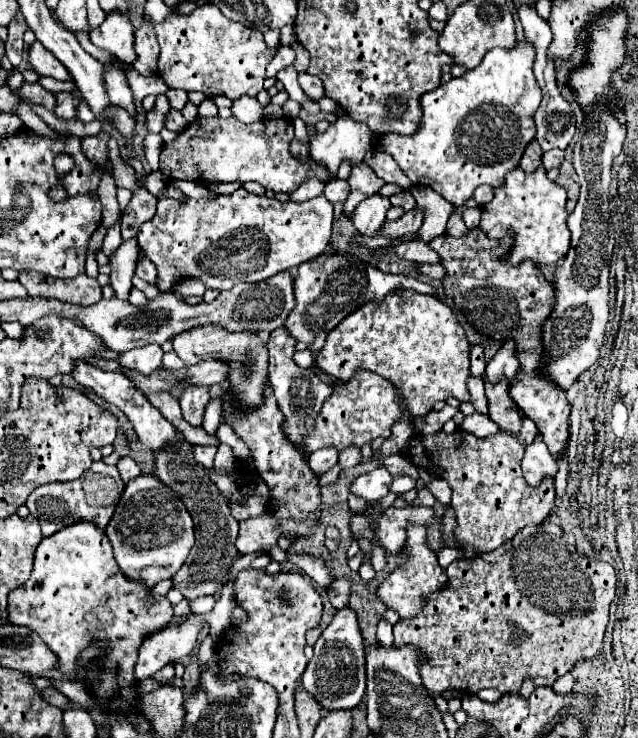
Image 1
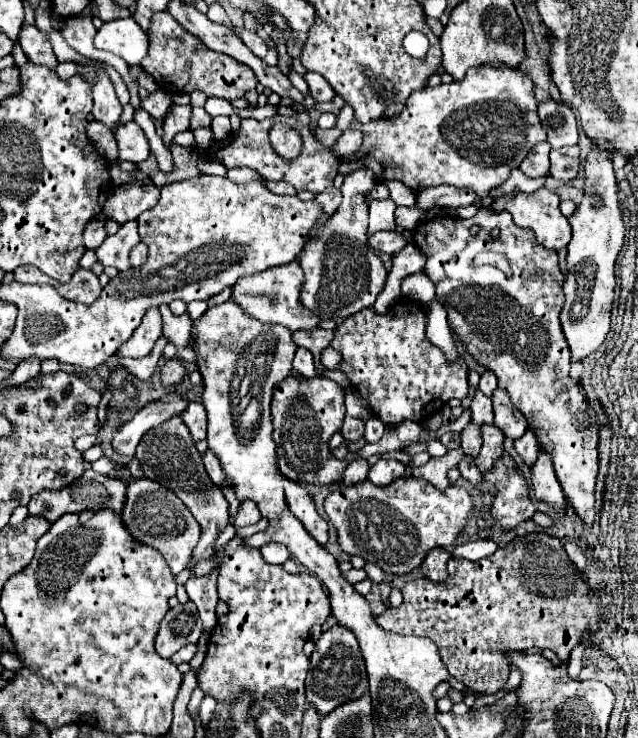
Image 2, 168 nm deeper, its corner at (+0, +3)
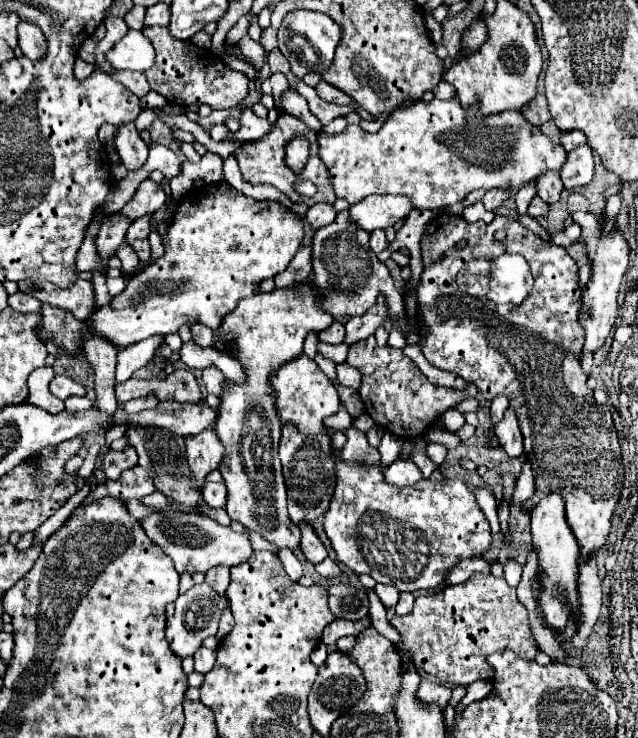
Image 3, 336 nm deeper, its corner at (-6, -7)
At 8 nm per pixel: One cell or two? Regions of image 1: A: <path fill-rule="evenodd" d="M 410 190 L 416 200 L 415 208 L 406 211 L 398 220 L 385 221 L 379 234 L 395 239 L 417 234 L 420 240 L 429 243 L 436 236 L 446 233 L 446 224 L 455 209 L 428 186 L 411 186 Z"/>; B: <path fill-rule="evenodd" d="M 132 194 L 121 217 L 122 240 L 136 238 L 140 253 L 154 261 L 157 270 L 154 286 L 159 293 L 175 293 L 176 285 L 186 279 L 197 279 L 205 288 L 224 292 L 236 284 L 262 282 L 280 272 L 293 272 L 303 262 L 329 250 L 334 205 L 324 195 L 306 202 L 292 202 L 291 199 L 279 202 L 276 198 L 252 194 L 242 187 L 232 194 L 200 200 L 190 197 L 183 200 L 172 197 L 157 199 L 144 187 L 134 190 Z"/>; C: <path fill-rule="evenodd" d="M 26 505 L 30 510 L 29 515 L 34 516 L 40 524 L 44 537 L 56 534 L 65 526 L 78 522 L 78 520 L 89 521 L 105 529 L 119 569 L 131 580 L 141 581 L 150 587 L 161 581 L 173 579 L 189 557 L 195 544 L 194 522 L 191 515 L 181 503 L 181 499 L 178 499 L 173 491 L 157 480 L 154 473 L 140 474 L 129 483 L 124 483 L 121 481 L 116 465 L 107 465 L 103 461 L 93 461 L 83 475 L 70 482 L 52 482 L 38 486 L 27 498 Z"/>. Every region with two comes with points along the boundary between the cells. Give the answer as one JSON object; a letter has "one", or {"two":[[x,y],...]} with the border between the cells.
{"A":{"two":[[416,205],[423,210],[424,214],[417,233]]},"B":{"two":[[158,199],[155,204],[154,213],[137,229],[136,237]]},"C":{"two":[[126,483],[115,506],[105,528]]}}

